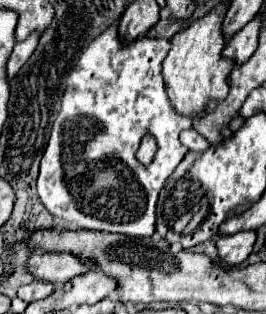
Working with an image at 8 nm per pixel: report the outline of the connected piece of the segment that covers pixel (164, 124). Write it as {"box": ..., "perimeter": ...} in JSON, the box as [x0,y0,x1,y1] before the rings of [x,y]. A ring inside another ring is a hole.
{"box":[38,20,192,238],"perimeter":[[[118,20],[82,52],[74,70],[68,74],[66,90],[60,100],[60,112],[54,120],[52,136],[40,162],[38,196],[52,216],[58,216],[64,222],[76,224],[84,230],[114,232],[134,238],[146,238],[154,234],[156,200],[162,184],[166,182],[166,176],[174,172],[178,160],[182,160],[182,156],[188,152],[188,148],[180,144],[178,134],[192,126],[188,116],[180,116],[174,110],[164,90],[160,66],[166,58],[166,52],[168,40],[164,38],[140,36],[134,40],[134,44],[122,42],[118,36]],[[144,136],[156,136],[156,142],[162,142],[148,166],[134,158]]]}

